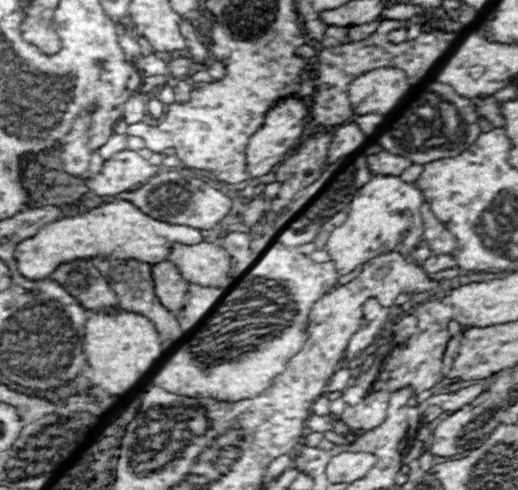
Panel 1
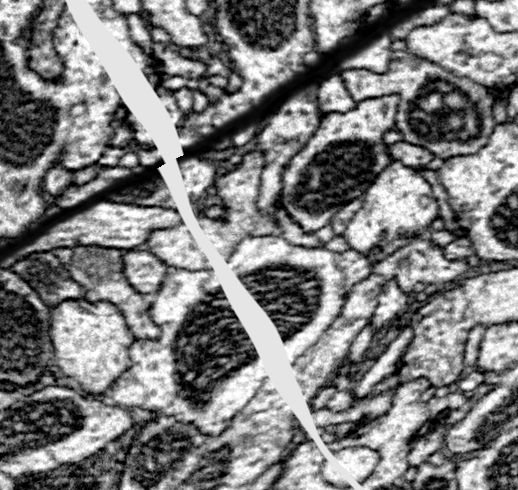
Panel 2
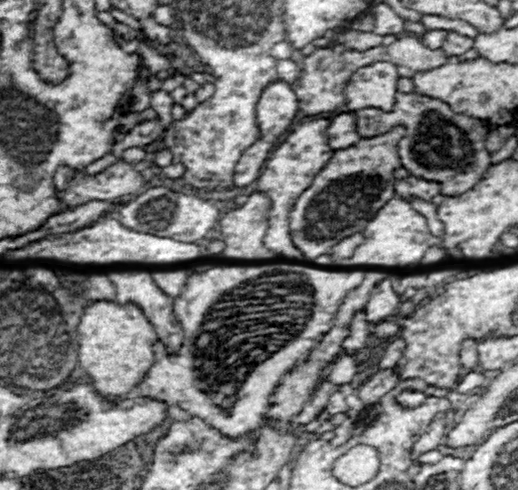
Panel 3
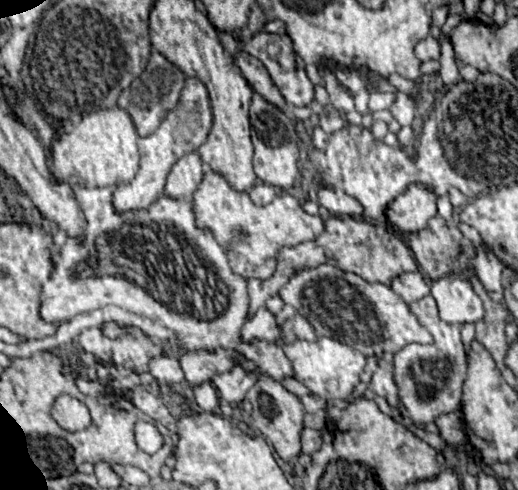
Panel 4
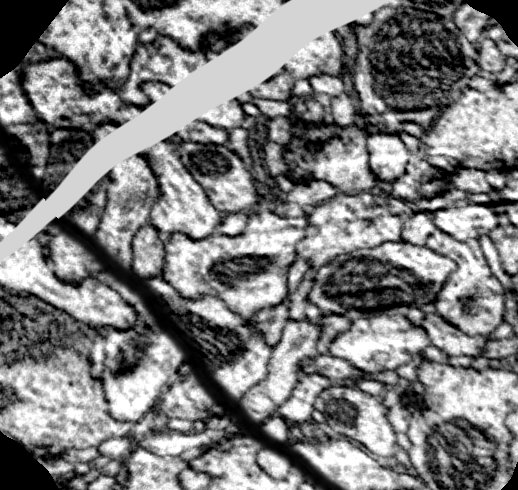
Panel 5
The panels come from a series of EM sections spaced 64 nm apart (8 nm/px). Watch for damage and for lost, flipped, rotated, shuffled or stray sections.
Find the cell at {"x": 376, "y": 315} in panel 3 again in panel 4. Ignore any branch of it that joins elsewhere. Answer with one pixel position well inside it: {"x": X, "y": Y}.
{"x": 234, "y": 386}

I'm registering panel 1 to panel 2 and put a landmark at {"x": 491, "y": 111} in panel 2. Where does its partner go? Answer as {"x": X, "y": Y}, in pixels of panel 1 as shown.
{"x": 474, "y": 118}

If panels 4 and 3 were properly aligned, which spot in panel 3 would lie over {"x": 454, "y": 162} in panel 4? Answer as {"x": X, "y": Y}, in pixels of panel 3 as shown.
{"x": 242, "y": 42}

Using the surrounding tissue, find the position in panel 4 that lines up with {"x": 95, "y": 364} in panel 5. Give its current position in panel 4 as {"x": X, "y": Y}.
{"x": 39, "y": 265}

